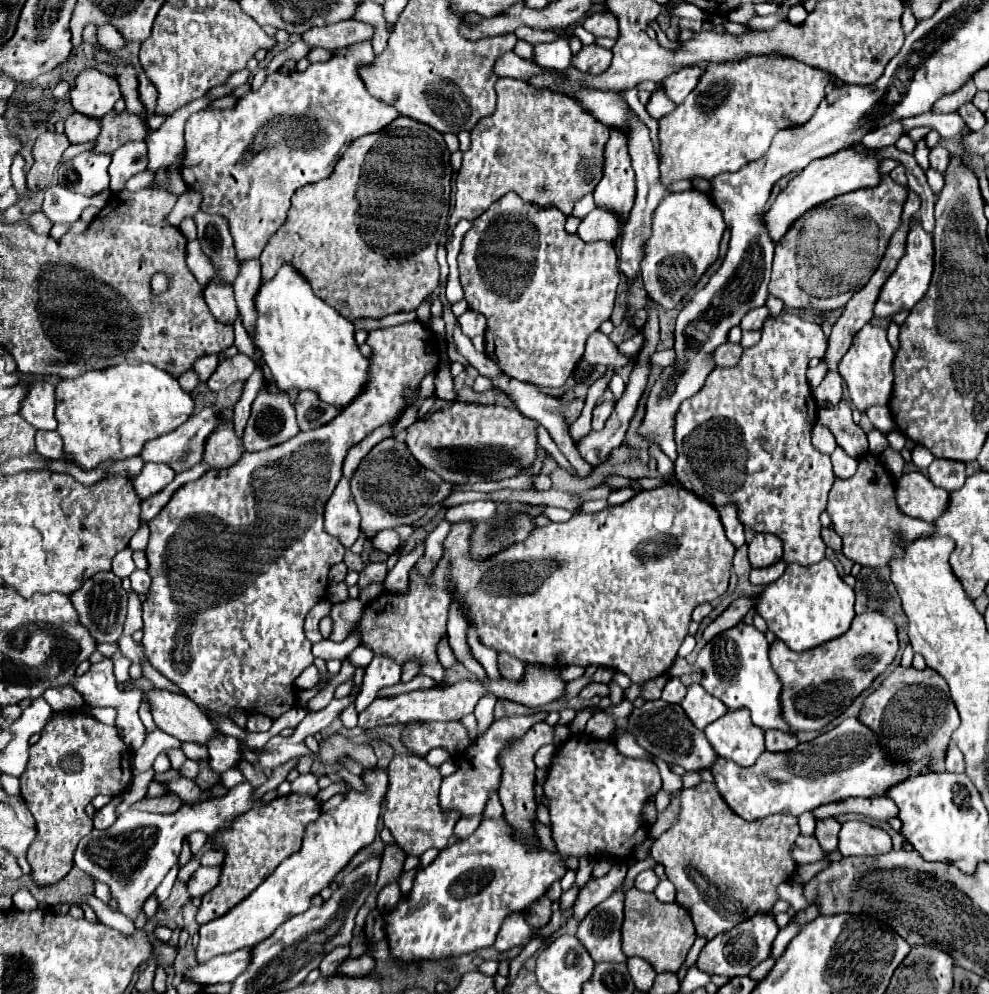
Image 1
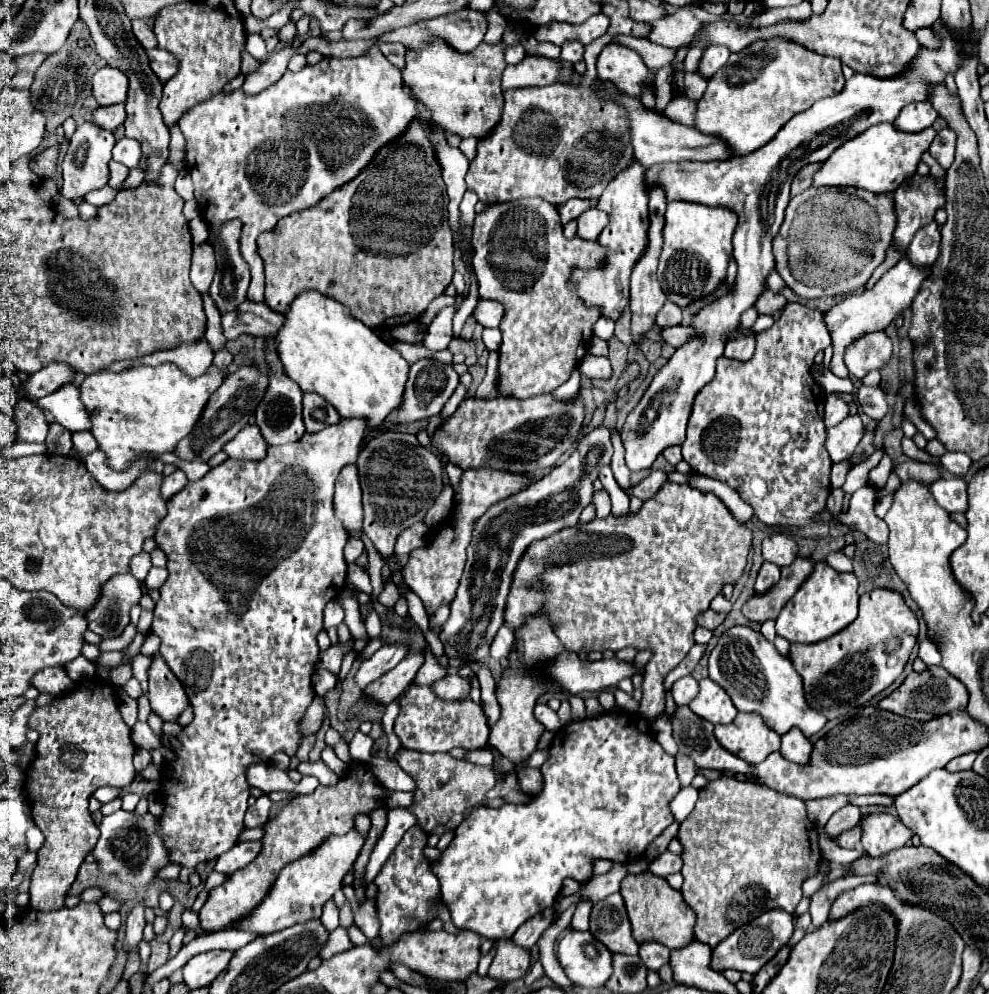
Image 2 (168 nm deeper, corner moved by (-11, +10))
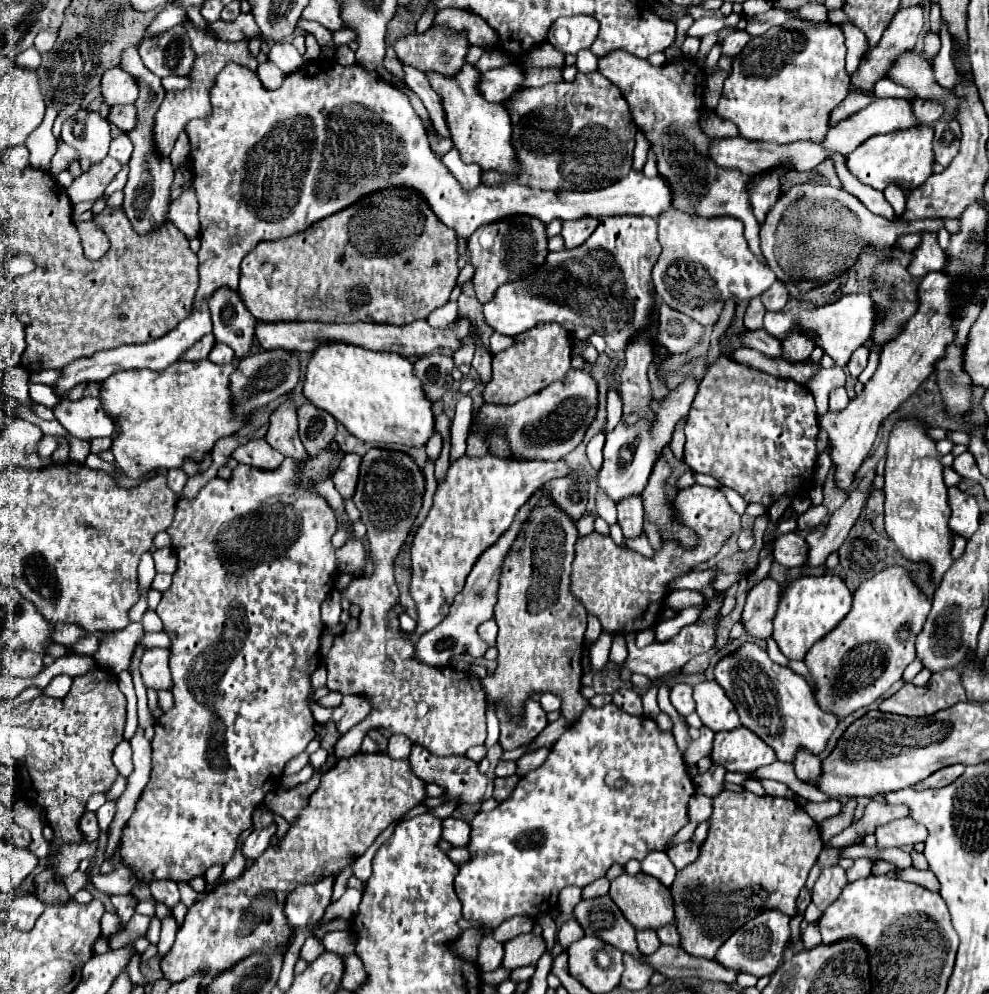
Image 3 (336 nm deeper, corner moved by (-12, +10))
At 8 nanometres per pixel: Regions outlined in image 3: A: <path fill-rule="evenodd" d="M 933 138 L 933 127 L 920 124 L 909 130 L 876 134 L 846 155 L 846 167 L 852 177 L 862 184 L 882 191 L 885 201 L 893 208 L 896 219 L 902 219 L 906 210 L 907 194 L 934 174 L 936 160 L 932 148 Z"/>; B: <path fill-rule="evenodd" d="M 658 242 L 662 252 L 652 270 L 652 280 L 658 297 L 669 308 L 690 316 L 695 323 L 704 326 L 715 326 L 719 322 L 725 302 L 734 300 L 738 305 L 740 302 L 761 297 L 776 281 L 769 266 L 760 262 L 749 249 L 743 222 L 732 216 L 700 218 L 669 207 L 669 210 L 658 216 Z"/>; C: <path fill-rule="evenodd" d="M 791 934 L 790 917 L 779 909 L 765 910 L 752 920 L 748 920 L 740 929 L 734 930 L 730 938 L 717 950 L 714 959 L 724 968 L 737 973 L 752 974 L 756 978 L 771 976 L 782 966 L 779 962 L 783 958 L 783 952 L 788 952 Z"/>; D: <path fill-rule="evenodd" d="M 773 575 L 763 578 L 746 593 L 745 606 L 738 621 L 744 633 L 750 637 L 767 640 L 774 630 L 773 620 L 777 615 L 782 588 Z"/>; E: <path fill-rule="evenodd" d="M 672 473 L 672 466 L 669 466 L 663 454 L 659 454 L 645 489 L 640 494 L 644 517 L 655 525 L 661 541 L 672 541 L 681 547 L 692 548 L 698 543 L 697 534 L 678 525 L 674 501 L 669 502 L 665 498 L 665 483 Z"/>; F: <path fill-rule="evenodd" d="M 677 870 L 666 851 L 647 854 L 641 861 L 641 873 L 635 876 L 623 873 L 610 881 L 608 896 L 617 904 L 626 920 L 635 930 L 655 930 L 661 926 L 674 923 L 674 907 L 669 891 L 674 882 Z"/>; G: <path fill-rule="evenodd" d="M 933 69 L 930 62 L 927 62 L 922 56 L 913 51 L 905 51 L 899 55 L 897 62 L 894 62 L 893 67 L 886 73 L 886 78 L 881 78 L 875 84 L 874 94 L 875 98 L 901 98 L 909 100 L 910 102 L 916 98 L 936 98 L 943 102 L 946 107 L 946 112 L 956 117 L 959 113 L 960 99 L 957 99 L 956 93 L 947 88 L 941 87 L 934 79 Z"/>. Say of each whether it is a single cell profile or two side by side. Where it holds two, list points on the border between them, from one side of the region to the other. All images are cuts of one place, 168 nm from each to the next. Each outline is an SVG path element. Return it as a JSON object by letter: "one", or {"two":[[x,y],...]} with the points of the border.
{"A":{"two":[[881,190],[889,184],[897,184],[907,193]]},"B":"one","C":"one","D":"one","E":"one","F":{"two":[[641,873],[644,872],[652,877],[656,877],[668,887]]},"G":{"two":[[886,78],[907,87],[916,96]]}}

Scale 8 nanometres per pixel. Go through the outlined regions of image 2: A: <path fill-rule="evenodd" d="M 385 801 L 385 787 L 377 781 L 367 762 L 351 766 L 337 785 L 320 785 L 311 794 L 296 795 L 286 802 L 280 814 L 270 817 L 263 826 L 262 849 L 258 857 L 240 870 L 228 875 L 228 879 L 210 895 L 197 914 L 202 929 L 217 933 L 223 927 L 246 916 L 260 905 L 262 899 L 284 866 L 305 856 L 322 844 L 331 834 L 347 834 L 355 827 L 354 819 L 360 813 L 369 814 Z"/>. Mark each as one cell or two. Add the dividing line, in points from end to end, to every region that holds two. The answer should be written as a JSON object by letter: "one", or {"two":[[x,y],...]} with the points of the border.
{"A":"one"}

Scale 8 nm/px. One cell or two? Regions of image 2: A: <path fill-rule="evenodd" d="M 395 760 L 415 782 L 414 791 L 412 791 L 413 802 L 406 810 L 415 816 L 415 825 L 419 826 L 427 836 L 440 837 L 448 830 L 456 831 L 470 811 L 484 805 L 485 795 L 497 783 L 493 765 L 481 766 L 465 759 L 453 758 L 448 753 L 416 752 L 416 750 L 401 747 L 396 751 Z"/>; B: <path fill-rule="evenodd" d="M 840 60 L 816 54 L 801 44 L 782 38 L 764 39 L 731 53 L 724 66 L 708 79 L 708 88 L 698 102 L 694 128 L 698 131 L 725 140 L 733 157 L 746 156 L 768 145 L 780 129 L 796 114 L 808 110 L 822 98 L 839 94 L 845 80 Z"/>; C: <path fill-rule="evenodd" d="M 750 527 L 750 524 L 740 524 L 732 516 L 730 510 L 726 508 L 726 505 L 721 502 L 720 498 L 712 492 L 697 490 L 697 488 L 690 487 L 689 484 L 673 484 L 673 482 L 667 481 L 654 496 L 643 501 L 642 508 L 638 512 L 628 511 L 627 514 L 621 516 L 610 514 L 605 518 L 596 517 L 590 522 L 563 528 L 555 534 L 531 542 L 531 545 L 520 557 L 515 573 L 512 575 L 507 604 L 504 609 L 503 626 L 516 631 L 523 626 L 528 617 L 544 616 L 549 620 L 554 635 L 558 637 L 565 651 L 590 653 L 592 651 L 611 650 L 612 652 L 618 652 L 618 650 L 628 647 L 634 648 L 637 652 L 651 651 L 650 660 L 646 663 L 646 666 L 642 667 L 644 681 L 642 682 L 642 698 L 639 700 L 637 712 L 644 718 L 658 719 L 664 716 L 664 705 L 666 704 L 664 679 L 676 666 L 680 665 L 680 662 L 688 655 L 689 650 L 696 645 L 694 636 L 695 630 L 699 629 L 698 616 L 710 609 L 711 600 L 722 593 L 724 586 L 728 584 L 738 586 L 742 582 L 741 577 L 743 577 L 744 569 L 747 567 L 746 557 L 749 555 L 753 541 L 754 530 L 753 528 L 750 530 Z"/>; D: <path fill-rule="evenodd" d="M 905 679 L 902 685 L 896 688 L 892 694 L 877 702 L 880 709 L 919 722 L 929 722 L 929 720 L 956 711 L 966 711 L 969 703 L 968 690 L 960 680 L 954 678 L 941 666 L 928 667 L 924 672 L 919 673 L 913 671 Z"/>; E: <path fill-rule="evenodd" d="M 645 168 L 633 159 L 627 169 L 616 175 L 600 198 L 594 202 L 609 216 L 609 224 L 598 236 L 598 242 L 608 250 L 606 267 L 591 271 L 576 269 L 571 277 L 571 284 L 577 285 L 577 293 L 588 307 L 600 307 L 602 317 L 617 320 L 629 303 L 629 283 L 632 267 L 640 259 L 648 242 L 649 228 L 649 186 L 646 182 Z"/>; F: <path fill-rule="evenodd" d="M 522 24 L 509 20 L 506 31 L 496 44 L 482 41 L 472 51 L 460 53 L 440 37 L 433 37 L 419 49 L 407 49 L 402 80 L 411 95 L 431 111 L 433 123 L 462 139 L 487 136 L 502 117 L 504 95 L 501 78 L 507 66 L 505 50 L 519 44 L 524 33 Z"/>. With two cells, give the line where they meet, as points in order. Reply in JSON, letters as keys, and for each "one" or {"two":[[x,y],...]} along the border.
{"A":"one","B":"one","C":"one","D":"one","E":"one","F":"one"}

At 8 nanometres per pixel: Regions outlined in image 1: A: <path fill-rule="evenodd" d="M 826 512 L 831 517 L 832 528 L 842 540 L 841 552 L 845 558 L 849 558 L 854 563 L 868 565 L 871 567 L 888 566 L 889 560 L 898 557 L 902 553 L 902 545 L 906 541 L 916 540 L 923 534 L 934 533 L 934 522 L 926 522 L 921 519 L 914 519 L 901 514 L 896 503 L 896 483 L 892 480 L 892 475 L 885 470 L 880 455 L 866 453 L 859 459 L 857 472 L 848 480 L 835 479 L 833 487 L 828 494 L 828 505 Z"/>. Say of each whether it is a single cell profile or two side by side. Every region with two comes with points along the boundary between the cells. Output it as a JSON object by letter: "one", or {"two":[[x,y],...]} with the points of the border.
{"A":"one"}

